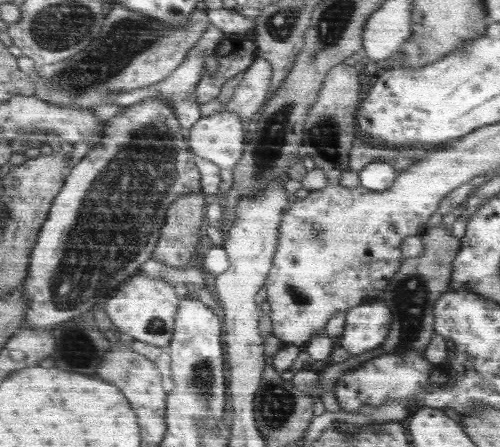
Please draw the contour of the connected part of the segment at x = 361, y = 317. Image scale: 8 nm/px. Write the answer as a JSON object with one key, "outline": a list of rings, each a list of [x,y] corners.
{"outline":[[[382,298],[348,309],[342,333],[342,348],[354,356],[379,347],[390,331],[390,323],[392,312]]]}

